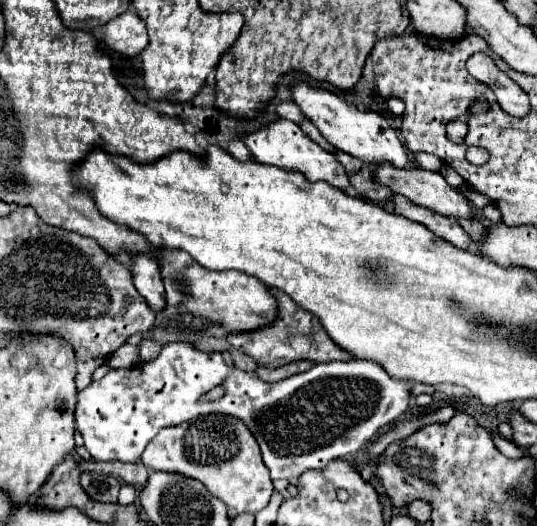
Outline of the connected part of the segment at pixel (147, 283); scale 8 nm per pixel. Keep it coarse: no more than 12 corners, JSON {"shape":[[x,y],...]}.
{"shape":[[132,258],[136,290],[152,312],[166,306],[158,258]]}

